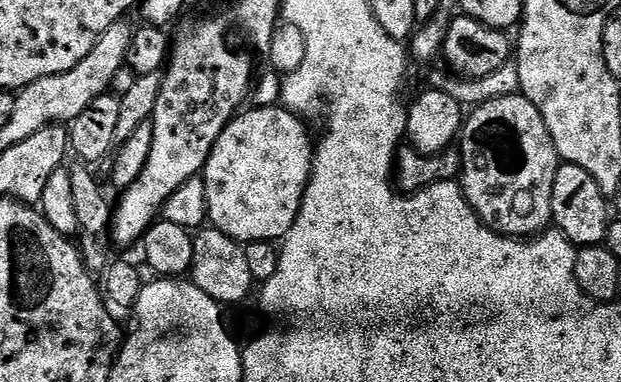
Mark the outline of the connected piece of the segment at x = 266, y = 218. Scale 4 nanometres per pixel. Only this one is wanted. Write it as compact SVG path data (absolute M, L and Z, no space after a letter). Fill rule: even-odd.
M281 105L249 110L239 113L233 122L226 125L224 132L220 132L220 140L216 140L206 161L204 177L208 192L208 222L213 229L224 232L235 242L277 243L285 238L298 218L314 167L316 142L313 137L310 139L310 130L306 127L309 125Z

